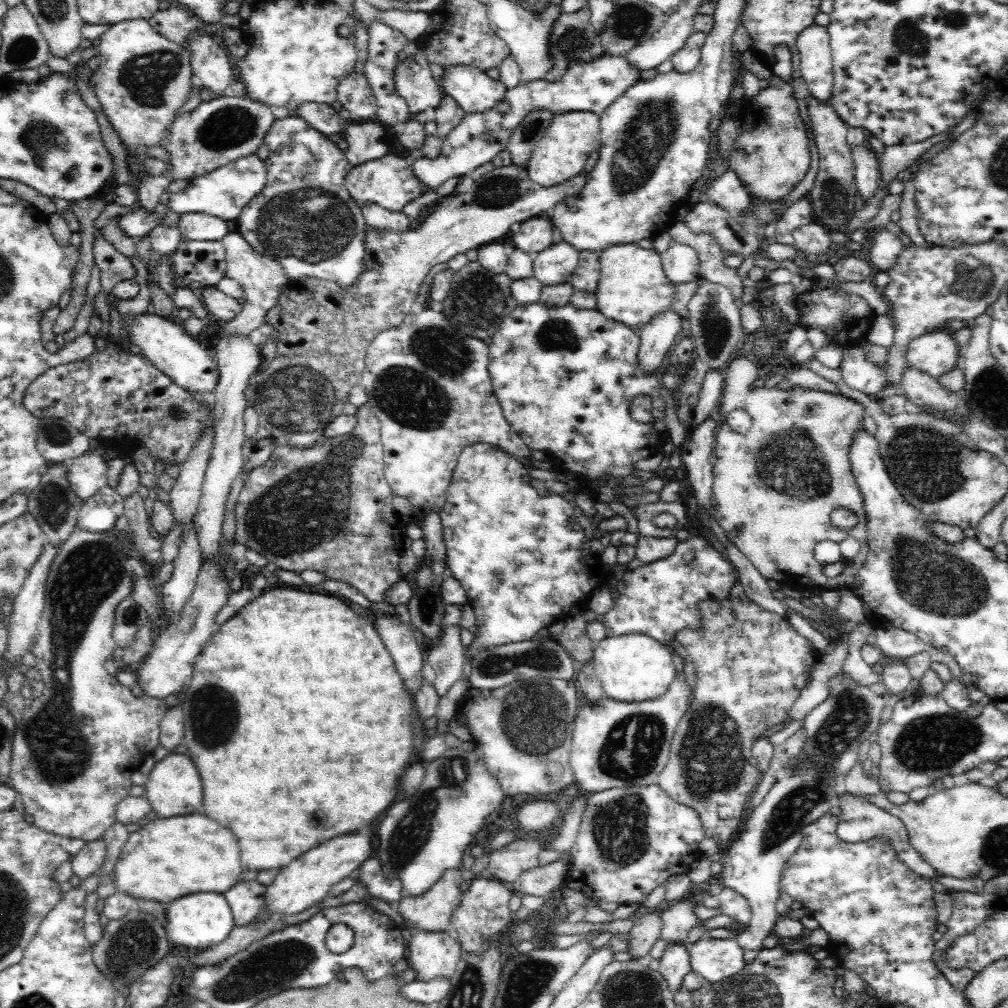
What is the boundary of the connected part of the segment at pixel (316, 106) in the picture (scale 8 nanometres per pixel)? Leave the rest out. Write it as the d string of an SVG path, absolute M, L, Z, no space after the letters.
M321 102L302 103L297 106L297 115L322 134L339 133L342 138L345 138L345 128L349 122L342 119L332 105Z

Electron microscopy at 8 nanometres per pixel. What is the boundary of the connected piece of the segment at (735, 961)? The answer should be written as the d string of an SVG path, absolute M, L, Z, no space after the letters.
M709 936L691 944L688 954L691 969L708 982L718 982L734 976L745 968L744 949L734 939L716 939Z

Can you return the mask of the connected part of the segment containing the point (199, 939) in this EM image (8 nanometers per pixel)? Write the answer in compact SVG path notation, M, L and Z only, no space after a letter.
M199 892L169 903L165 908L165 931L173 946L204 950L222 942L234 928L233 914L223 894Z

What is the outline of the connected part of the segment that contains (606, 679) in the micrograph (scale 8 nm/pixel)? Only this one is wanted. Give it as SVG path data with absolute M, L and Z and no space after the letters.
M642 633L607 636L597 643L592 659L605 697L617 702L646 702L664 696L676 678L672 652L667 646Z

